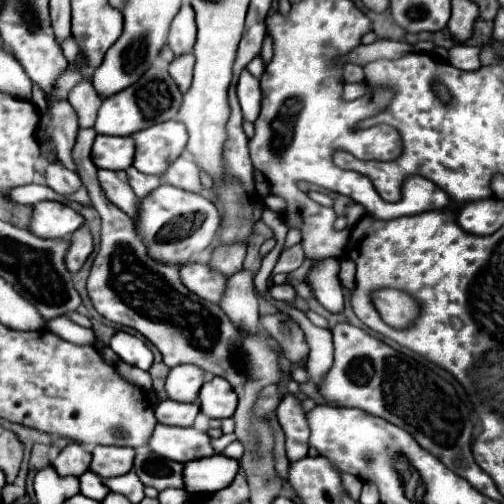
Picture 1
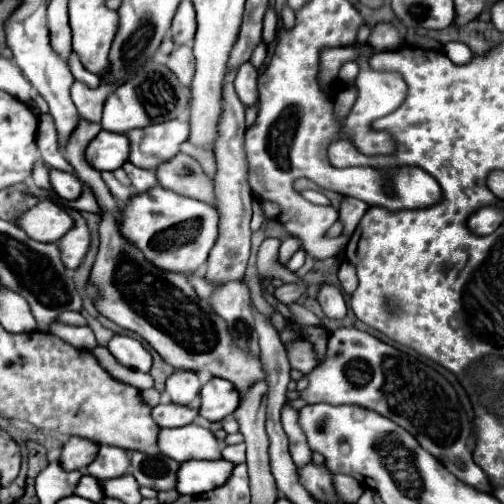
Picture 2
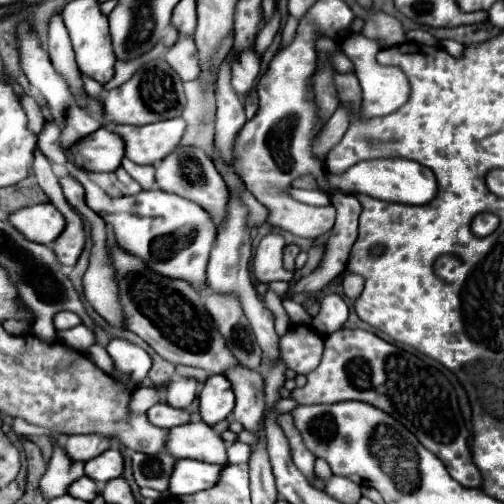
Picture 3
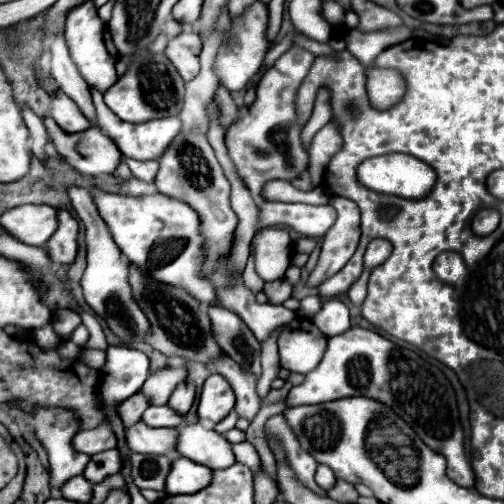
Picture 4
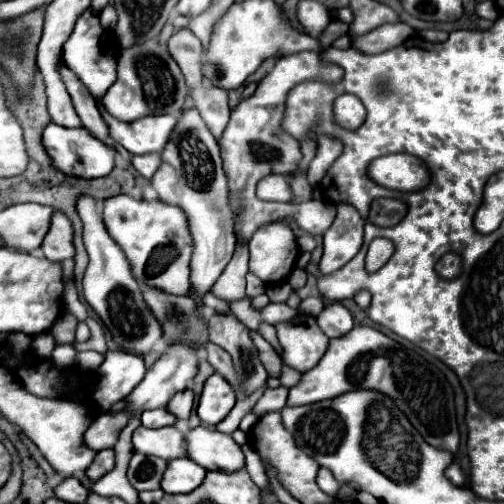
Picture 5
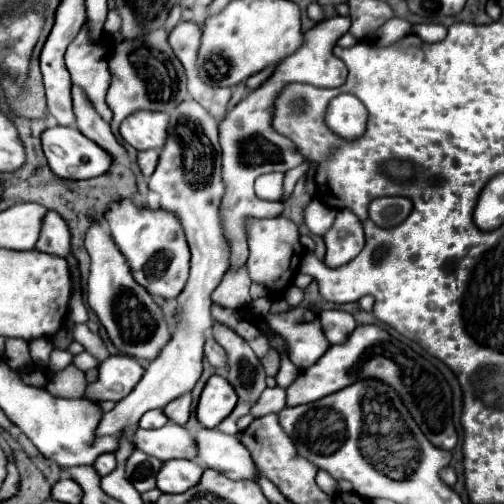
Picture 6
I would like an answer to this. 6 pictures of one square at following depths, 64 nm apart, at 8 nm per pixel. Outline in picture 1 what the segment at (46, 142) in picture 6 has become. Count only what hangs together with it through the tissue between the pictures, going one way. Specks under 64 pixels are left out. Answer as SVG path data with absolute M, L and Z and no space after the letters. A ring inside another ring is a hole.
M96 136L92 160L98 168L126 170L134 162L134 140L120 136Z

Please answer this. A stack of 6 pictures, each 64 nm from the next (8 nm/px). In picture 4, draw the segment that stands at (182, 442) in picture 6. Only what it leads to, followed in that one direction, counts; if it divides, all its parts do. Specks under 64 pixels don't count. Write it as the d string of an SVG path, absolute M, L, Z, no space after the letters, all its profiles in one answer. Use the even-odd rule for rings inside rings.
M140 420L134 426L126 428L126 442L132 452L176 456L176 448L172 448L172 444L176 444L174 428L152 428Z

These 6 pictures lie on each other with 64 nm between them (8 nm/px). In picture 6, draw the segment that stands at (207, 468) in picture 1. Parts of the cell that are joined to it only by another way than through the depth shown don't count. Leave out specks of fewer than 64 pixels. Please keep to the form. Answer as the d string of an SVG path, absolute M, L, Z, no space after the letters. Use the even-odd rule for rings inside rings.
M168 460L158 476L158 488L168 494L186 492L200 482L204 468L194 460Z

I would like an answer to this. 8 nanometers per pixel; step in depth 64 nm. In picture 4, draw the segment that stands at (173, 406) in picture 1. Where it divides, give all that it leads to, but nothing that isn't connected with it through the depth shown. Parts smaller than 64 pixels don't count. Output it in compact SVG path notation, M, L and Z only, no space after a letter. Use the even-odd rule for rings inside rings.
M150 406L146 408L142 420L148 424L148 426L166 426L166 428L176 428L178 424L182 424L184 416L174 412L170 406Z

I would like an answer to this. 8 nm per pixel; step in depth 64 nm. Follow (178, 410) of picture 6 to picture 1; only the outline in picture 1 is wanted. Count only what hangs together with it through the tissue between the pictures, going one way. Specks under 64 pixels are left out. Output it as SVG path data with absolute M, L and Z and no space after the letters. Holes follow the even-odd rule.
M196 364L174 366L166 380L168 398L178 402L196 402L198 392L204 384L204 370Z

